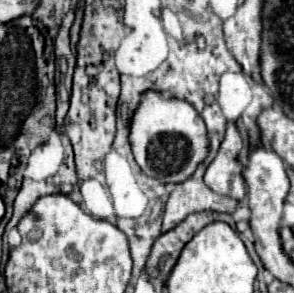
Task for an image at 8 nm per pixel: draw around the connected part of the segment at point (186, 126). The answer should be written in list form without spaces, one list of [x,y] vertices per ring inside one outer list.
[[[154,90],[142,92],[140,104],[130,118],[128,140],[142,172],[164,184],[180,184],[188,180],[196,166],[206,160],[210,150],[206,124],[192,104]]]

